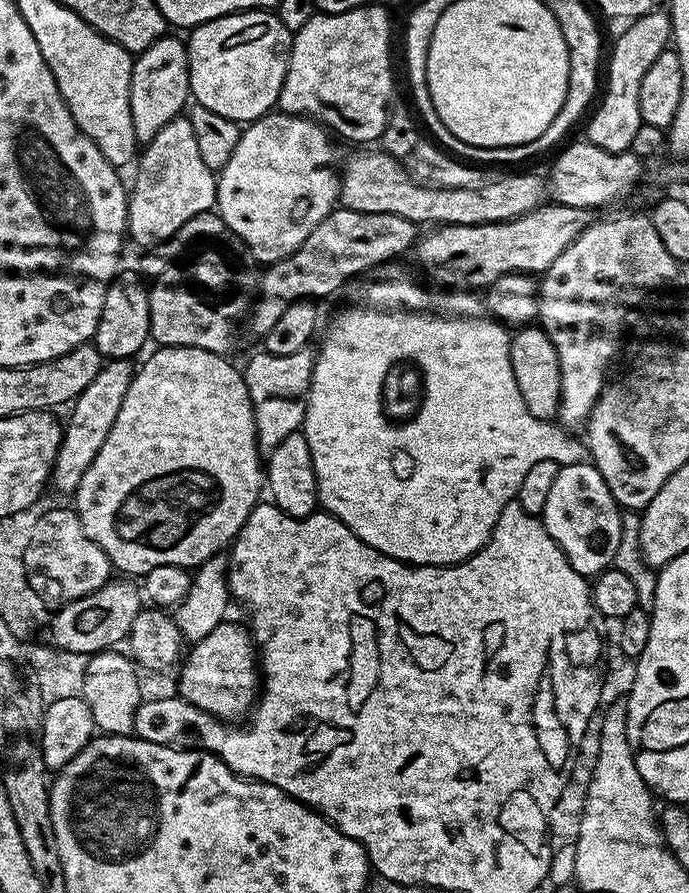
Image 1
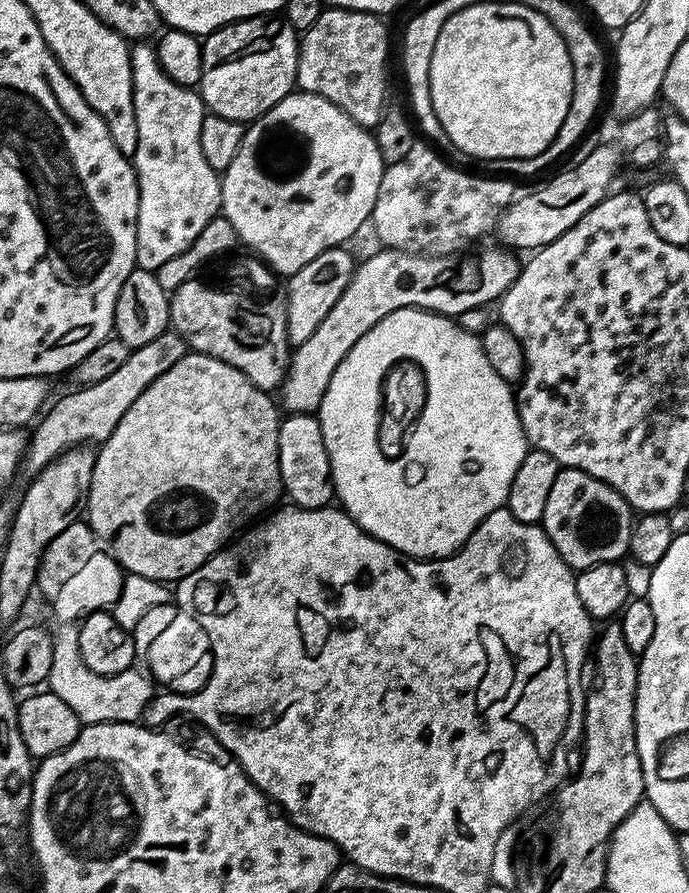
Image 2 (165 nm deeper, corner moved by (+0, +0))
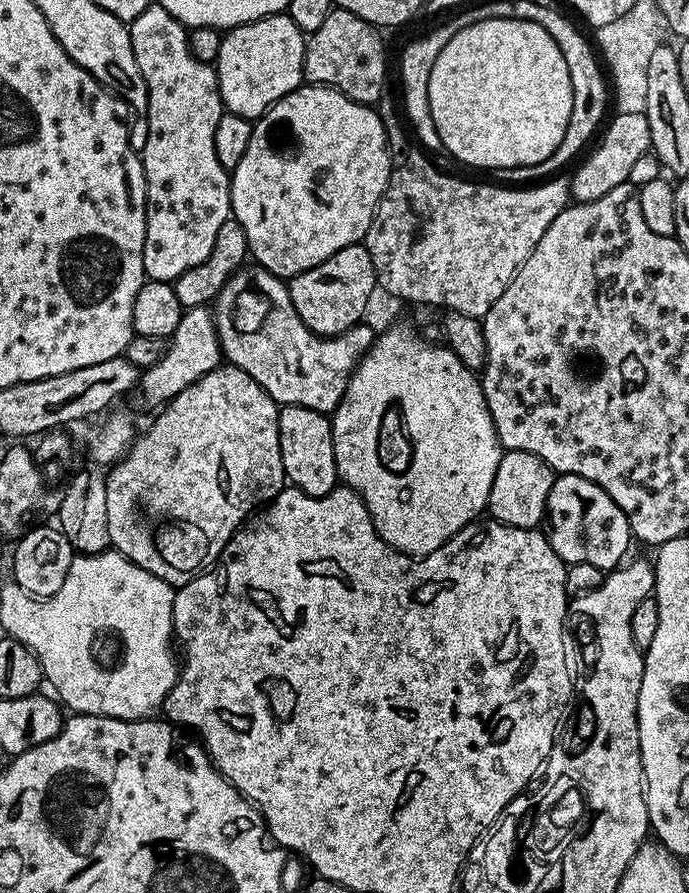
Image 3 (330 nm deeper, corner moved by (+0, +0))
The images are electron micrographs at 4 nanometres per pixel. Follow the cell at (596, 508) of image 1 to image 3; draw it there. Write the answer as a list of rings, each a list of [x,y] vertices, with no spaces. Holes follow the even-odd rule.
[[[571,474],[557,475],[550,486],[546,535],[565,565],[590,562],[590,566],[605,570],[617,567],[627,557],[624,555],[628,552],[630,541],[628,519],[614,498],[610,498],[602,486]]]

